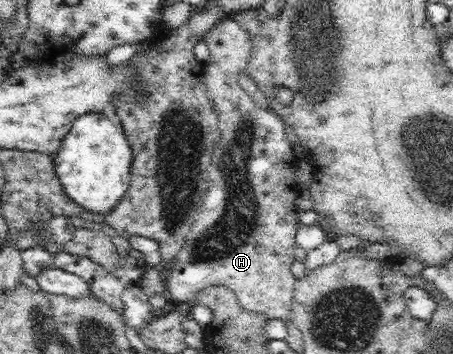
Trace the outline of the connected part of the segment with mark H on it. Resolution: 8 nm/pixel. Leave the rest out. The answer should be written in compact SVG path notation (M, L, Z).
M227 17L206 32L201 40L210 50L209 63L204 67L203 75L208 97L218 111L221 135L214 147L207 175L208 188L202 197L199 214L175 256L177 263L172 265L165 283L166 290L173 302L185 304L194 301L206 286L224 285L234 291L242 309L261 312L268 320L281 318L288 321L292 316L293 290L298 279L290 268L300 256L295 241L296 223L299 222L295 203L300 190L296 184L298 160L286 138L284 121L270 110L260 108L239 84L238 74L245 71L254 50L250 33Z

